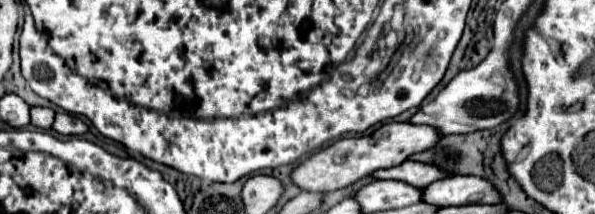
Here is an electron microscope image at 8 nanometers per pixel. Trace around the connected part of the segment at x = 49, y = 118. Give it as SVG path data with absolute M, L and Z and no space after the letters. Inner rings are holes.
M32 108L30 110L30 124L48 130L54 122L54 110L50 108Z

